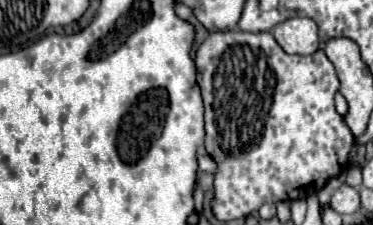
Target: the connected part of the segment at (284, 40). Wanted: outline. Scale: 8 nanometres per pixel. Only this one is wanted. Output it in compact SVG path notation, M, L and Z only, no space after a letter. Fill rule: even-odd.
M311 18L285 20L273 30L273 36L287 54L305 56L313 54L319 48L317 24Z

